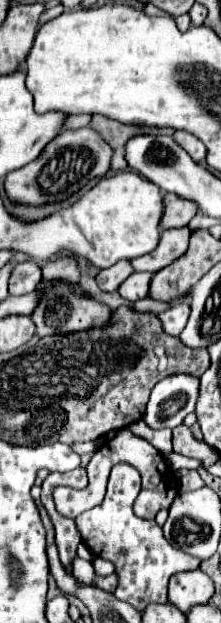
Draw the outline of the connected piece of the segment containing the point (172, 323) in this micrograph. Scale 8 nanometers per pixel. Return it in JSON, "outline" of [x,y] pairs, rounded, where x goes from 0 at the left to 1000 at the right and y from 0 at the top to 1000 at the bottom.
{"outline":[[[814,483],[796,490],[778,490],[760,499],[724,502],[724,515],[751,535],[769,538],[814,538],[824,525],[842,525],[842,512],[860,506],[860,490],[842,483]]]}

